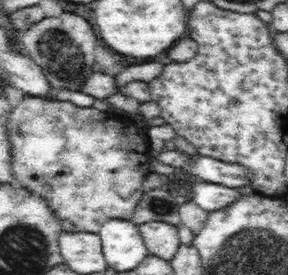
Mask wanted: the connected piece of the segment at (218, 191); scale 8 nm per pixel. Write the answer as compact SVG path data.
M196 181L192 184L192 201L207 212L226 208L232 202L240 200L238 190L222 184L212 184L206 181Z

